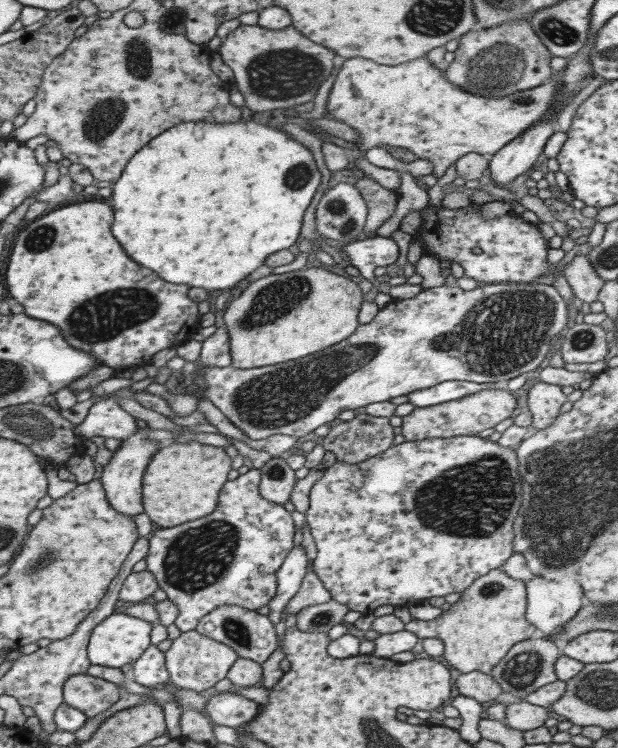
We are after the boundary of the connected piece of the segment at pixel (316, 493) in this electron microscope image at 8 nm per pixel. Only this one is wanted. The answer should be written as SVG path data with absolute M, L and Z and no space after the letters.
M478 435L452 436L449 438L430 438L404 441L391 445L387 450L362 460L356 464L337 462L324 468L323 475L315 481L308 493L308 508L304 513L304 522L309 527L309 534L315 543L316 555L311 562L312 569L322 582L331 599L358 614L373 612L378 606L409 606L427 602L433 597L444 597L451 592L462 593L475 579L498 568L511 556L513 548L513 520L521 504L521 478L517 474L518 464L514 448L499 446L496 442Z

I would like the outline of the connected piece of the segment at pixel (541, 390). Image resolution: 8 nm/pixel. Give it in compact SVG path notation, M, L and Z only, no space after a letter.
M535 382L527 392L526 405L531 413L531 429L541 430L549 426L559 414L561 404L566 401L566 389L556 384Z

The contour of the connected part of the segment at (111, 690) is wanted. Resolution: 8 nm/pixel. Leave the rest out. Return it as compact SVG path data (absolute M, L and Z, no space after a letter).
M87 673L72 674L62 684L62 702L87 717L104 712L120 695L117 685Z

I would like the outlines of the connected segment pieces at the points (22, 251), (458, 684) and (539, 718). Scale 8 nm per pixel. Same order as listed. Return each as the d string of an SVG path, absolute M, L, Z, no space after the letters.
M96 200L48 209L38 217L39 220L33 219L17 234L3 276L10 301L21 304L25 316L57 326L69 346L88 352L100 364L115 370L148 364L155 352L191 340L199 327L200 314L197 303L187 297L189 286L167 284L153 272L135 266L121 252L109 232L111 214L107 204Z
M477 670L459 673L455 678L455 688L457 694L473 698L482 704L494 700L502 691L489 673L485 674Z
M520 701L508 704L505 707L504 718L501 721L509 728L523 732L543 727L543 722L547 718L545 707Z

